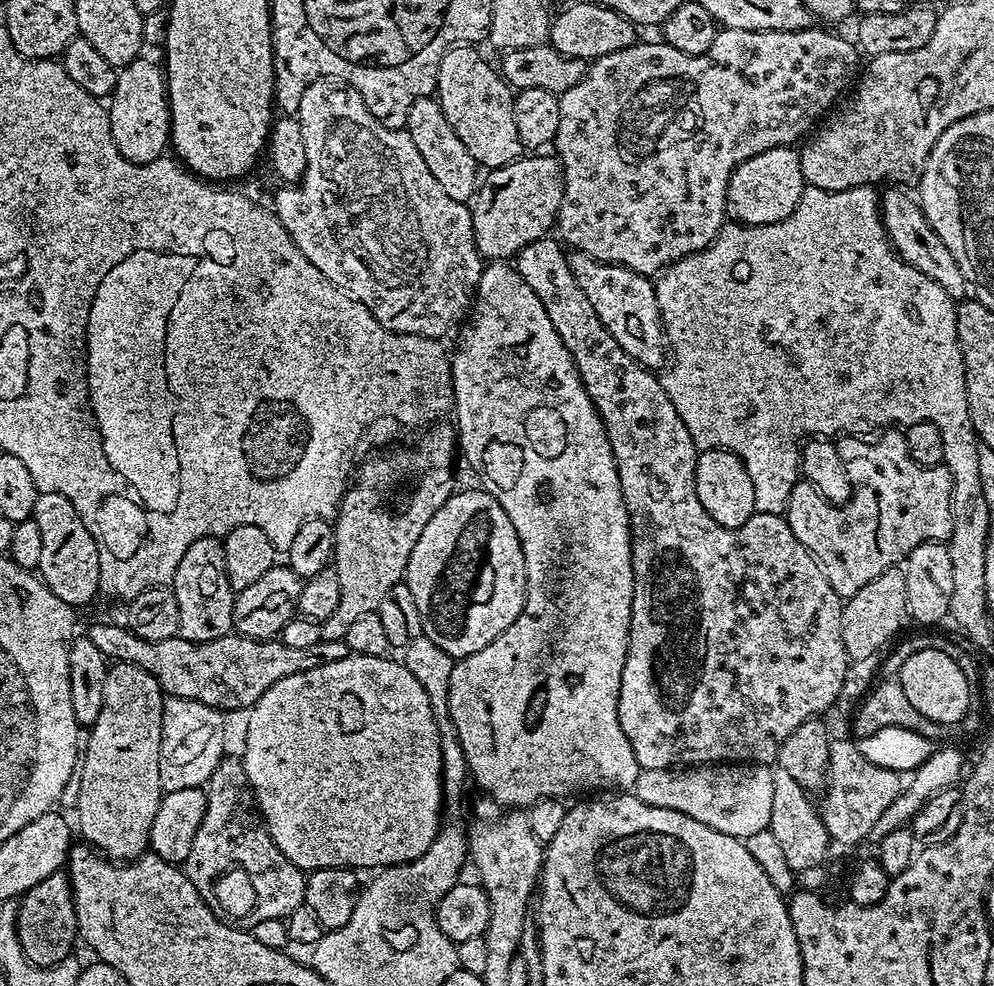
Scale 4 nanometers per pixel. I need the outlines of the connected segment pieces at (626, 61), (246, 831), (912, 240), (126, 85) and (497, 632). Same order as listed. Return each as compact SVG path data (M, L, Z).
M724 28L717 31L710 50L701 56L687 56L682 54L682 50L674 50L674 46L663 42L657 44L637 42L621 52L599 56L598 59L591 61L587 65L584 77L565 92L559 93L558 134L554 141L554 149L556 148L557 152L555 155L562 169L564 185L564 199L554 225L555 231L560 231L559 239L565 245L568 243L573 248L571 250L573 253L594 260L598 264L628 268L629 271L647 278L655 277L671 268L673 264L677 264L679 260L685 260L688 256L694 256L710 248L726 223L724 210L726 190L736 167L771 148L787 148L795 145L797 143L795 140L799 136L807 137L813 131L812 123L820 115L823 117L829 111L827 108L832 103L835 105L853 83L854 73L857 71L856 56L858 57L853 41L842 40L838 36L816 31L751 32L737 28Z
M225 758L210 774L208 783L204 788L206 794L206 814L202 818L202 826L198 826L198 834L194 834L194 847L200 848L202 842L212 842L226 836L246 836L250 840L256 840L256 848L262 852L268 852L266 856L272 860L272 868L280 870L280 898L282 906L289 910L301 907L304 903L304 881L305 873L296 865L290 863L278 850L278 846L270 838L264 821L256 807L252 794L252 787L246 778L243 759Z
M888 190L885 196L882 196L882 219L884 222L884 231L888 234L888 239L893 248L896 249L897 256L904 263L914 266L930 282L938 282L942 290L954 302L959 302L969 295L970 289L966 281L962 278L962 270L958 270L958 262L954 262L954 254L946 250L944 243L938 238L938 234L928 224L924 212L915 199L910 200L903 196L903 191Z
M139 58L119 69L116 88L110 97L112 109L107 109L108 129L112 145L120 157L129 164L149 164L161 159L170 144L170 113L166 76L155 64L147 64Z
M483 490L475 491L457 491L446 503L437 507L433 516L428 517L428 521L419 529L418 535L412 544L412 553L408 559L408 570L406 573L406 583L410 594L414 598L414 606L418 610L418 618L422 622L423 636L430 642L434 642L434 646L438 646L438 650L446 650L446 654L450 654L453 661L465 660L467 656L478 654L478 650L490 646L490 642L494 642L500 637L516 621L518 614L522 614L524 609L524 556L520 552L519 541L504 512L501 511L495 500Z

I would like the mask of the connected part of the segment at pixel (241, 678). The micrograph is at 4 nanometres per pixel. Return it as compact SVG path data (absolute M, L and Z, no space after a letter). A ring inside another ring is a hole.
M100 622L90 625L84 634L107 659L133 664L150 673L167 697L198 701L219 712L251 709L274 682L289 677L290 674L304 673L306 670L316 669L351 655L343 640L321 640L312 648L294 650L279 640L258 641L231 632L222 638L202 644L184 640L179 636L163 639L158 643L146 643L125 625Z

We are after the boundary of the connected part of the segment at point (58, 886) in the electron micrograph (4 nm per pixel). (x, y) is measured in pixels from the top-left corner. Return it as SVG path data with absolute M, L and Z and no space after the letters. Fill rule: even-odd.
M63 871L42 878L38 886L24 893L16 914L16 933L24 957L38 968L51 968L59 960L73 955L72 943L77 943L76 907L72 901L72 881Z

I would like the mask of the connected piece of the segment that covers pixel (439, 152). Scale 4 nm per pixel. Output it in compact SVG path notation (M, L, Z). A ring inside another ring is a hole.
M426 98L408 111L406 136L414 142L418 154L422 156L422 162L426 164L426 171L432 175L434 182L448 199L468 202L475 197L478 191L478 183L476 184L478 165L458 138L458 134L454 134L450 122L445 118L435 99Z

